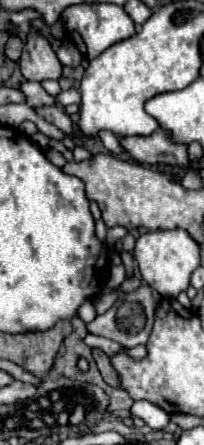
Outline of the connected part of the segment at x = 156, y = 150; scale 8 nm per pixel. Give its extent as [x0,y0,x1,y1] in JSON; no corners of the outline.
[122,130,188,166]

